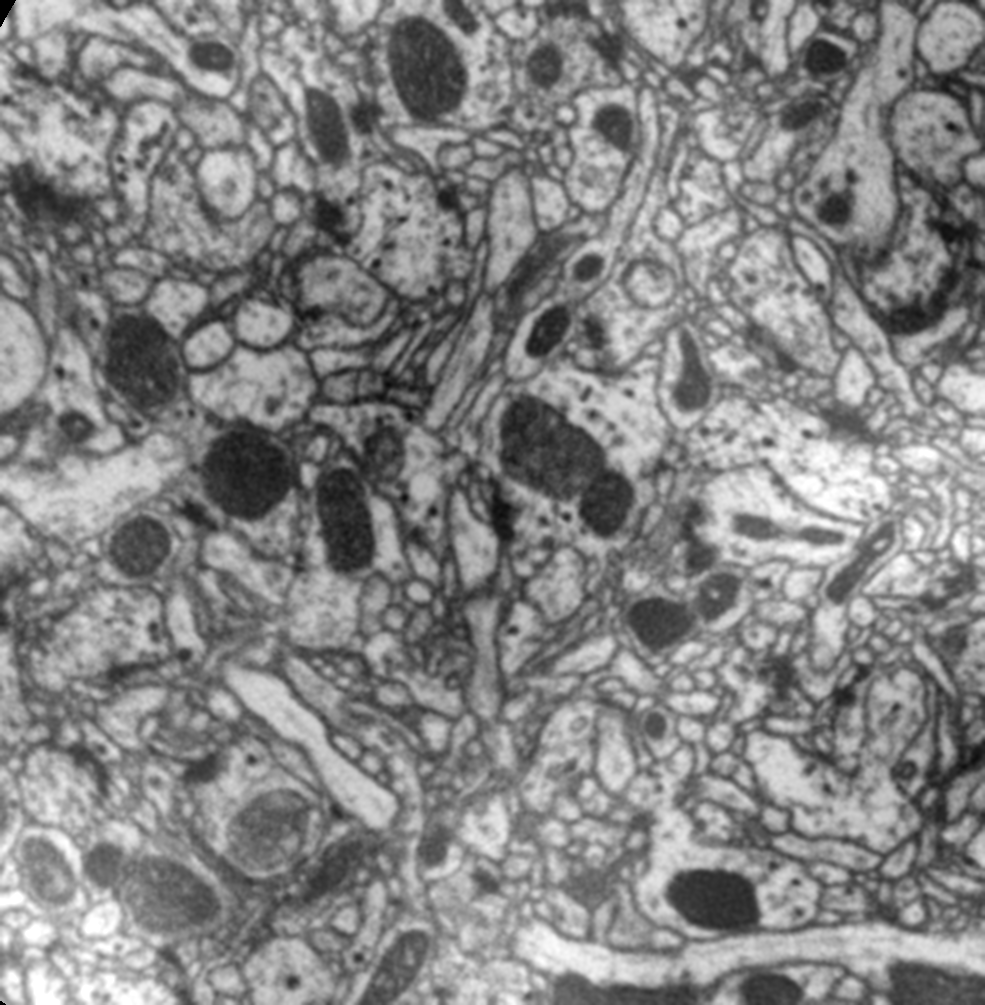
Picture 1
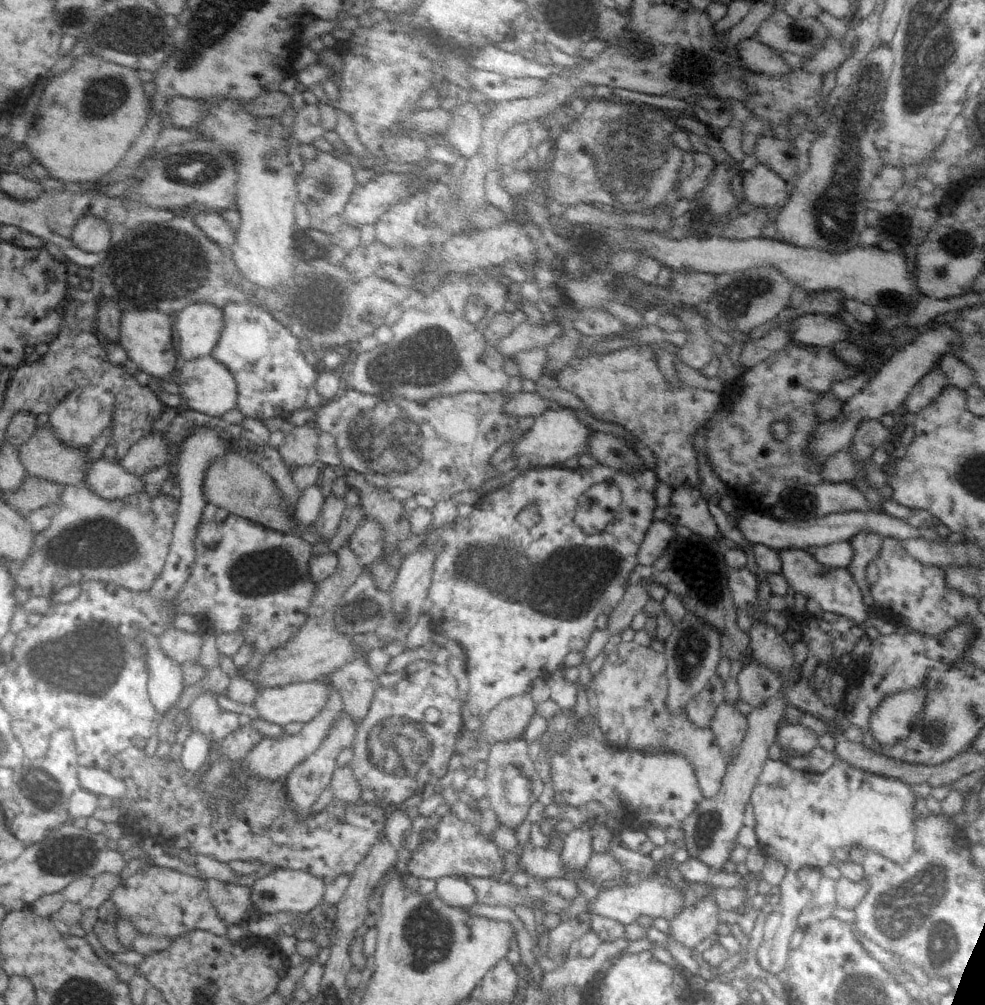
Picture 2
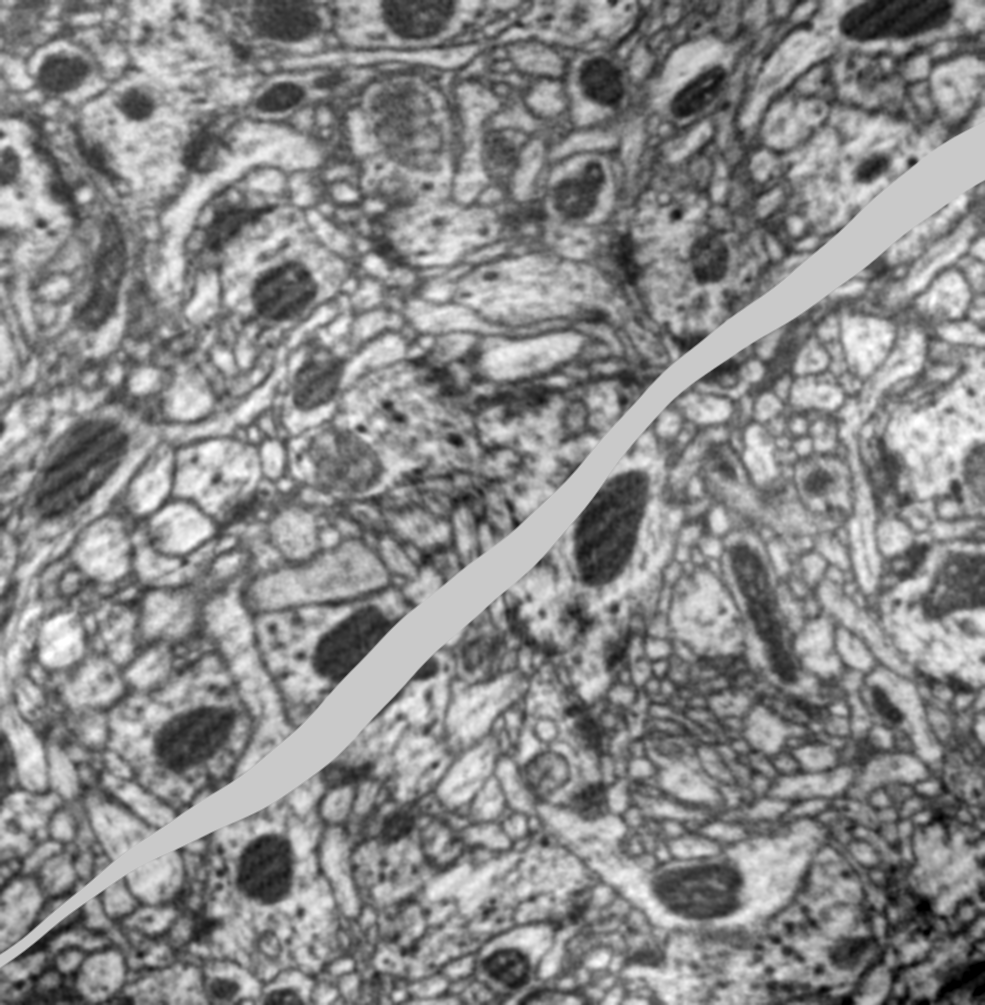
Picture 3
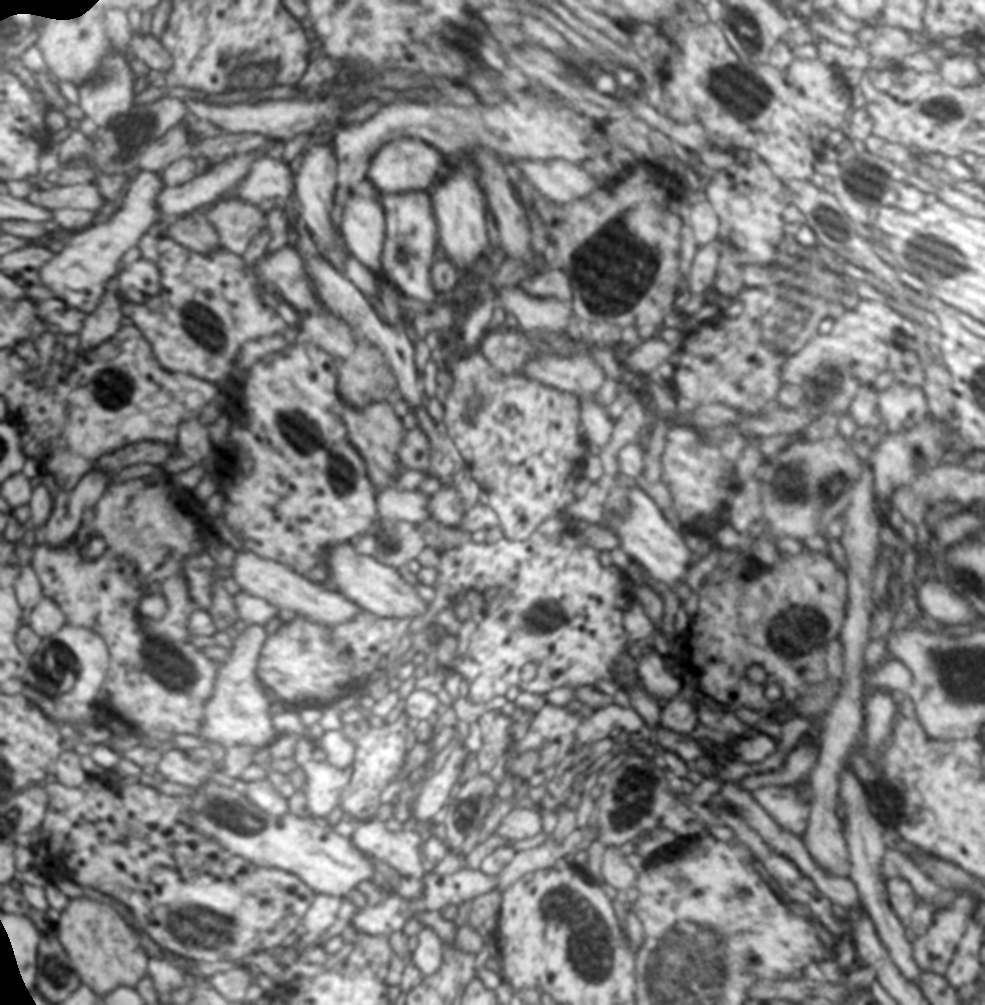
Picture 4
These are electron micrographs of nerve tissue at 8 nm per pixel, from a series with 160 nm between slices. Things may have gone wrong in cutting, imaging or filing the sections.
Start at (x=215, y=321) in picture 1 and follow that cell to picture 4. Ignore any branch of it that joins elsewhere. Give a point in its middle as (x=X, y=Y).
(x=412, y=165)

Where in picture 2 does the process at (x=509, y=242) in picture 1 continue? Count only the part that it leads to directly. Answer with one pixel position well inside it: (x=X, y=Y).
(x=316, y=651)

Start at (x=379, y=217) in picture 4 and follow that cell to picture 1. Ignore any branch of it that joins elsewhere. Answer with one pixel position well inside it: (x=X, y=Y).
(x=259, y=323)

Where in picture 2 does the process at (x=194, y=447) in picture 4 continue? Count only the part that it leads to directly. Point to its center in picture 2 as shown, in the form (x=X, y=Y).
(x=183, y=647)

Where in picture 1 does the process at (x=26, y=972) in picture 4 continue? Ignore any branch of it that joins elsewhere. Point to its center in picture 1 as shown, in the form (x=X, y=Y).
(x=953, y=31)

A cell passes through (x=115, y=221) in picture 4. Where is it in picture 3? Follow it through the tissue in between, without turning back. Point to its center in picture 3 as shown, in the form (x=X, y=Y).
(x=154, y=870)

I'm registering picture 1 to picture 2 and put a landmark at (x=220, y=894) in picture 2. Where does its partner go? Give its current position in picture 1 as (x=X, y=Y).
(x=676, y=71)

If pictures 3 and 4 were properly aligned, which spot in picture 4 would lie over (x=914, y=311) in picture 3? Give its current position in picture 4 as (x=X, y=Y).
(x=837, y=847)

